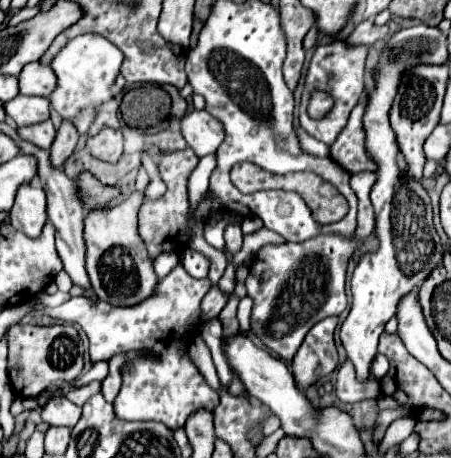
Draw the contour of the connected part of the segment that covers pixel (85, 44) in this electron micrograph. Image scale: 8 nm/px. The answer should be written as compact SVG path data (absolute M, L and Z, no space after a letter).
M79 35L71 39L51 63L57 75L57 89L49 97L51 107L63 119L71 119L79 135L85 135L97 117L97 107L113 99L111 87L115 85L115 79L121 73L121 65L123 53L101 35Z

